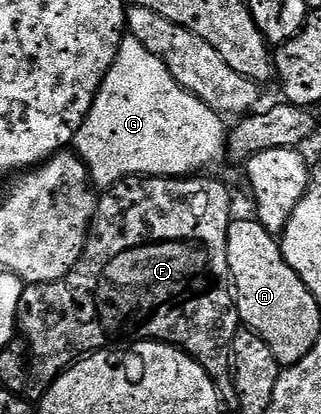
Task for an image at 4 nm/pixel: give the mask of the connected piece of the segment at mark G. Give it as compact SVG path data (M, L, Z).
M128 35L123 38L121 45L118 47L117 57L110 67L110 71L104 76L104 82L100 85L100 89L96 92L96 98L92 104L92 110L88 113L88 118L85 119L83 127L78 131L74 142L75 152L84 160L88 166L88 174L92 176L93 186L107 187L116 185L123 181L125 177L182 177L185 175L195 174L197 171L204 171L207 165L212 165L221 156L226 153L226 125L222 122L221 114L215 113L210 107L206 107L206 103L202 103L202 99L198 99L190 91L183 89L176 82L174 75L170 75L170 71L164 66L164 61L158 59L158 55L154 55L150 51L146 51L146 47L142 47L142 43L138 43L138 39L134 39Z

